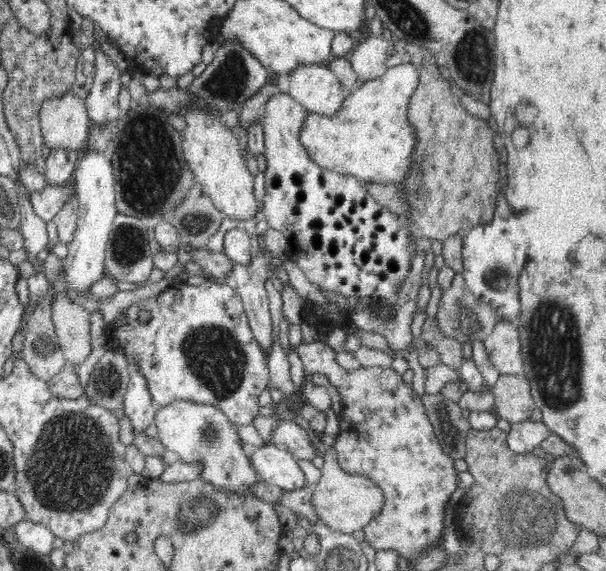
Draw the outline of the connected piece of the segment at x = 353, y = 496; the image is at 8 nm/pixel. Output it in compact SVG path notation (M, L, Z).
M334 448L327 449L321 472L319 482L313 485L311 504L315 505L315 512L319 513L318 519L325 526L341 534L351 535L355 531L363 530L371 519L379 515L383 507L383 490L367 476L343 471L337 460L337 450Z

